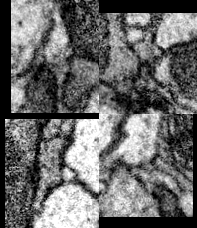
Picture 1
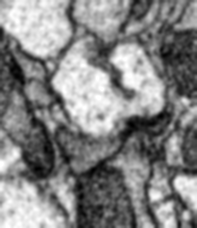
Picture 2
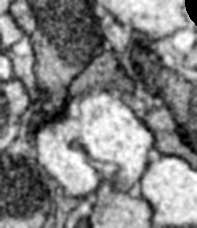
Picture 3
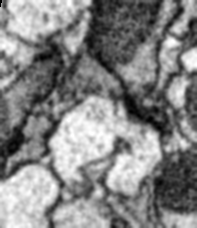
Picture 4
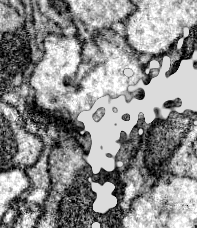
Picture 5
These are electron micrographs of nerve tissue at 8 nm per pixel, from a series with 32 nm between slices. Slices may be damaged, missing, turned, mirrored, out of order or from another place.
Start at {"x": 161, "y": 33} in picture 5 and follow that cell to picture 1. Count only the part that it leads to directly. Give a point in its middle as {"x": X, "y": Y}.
{"x": 70, "y": 220}

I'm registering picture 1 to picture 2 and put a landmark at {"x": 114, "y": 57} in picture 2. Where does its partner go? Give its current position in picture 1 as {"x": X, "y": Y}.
{"x": 124, "y": 154}

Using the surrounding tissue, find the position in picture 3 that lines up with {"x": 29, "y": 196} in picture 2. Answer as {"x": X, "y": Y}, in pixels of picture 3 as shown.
{"x": 145, "y": 19}

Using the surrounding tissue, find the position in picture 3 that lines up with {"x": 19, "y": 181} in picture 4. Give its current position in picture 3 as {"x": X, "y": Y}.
{"x": 181, "y": 175}

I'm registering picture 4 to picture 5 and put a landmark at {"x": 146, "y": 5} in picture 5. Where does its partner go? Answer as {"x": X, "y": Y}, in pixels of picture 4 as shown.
{"x": 34, "y": 214}

